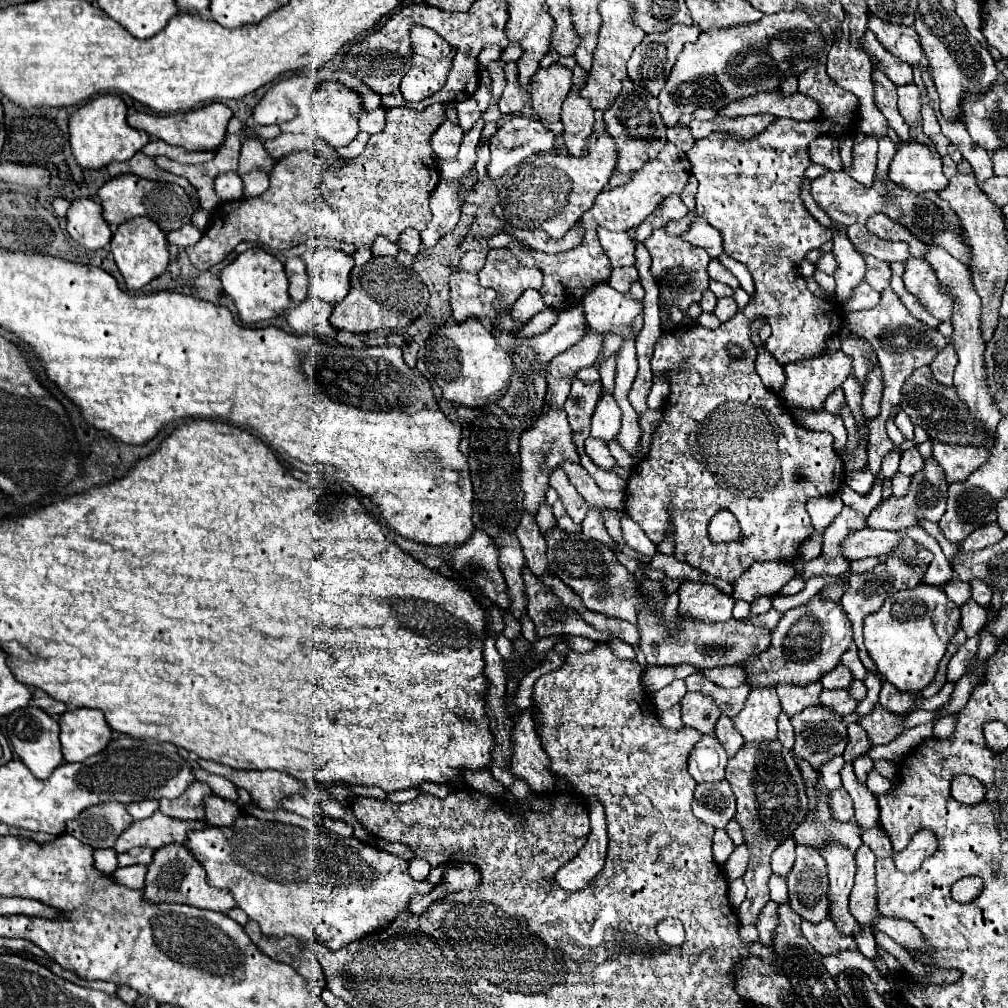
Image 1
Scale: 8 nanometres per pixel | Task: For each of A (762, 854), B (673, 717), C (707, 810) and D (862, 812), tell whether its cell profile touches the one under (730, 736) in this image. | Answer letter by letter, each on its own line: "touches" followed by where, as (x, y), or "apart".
A: touches (737, 751)
B: apart
C: apart
D: apart

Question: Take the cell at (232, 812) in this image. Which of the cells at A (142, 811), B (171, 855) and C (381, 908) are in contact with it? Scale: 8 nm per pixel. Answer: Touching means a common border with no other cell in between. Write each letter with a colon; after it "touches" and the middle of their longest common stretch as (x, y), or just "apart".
A: apart
B: apart
C: touches (226, 826)

